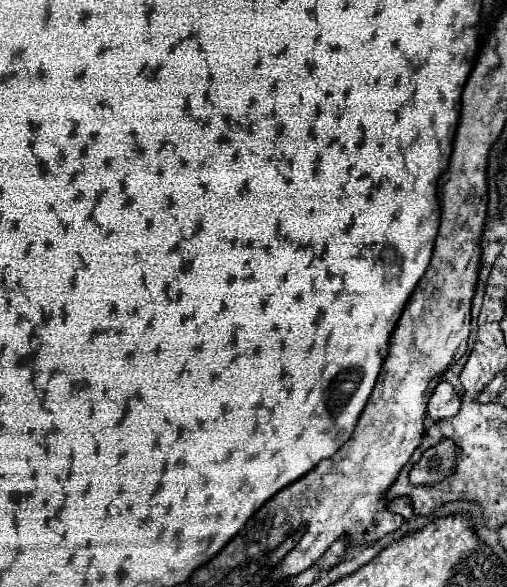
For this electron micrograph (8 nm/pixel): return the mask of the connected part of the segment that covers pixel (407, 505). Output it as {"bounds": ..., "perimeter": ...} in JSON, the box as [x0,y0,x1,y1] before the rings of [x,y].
{"bounds":[389,497,413,519],"perimeter":[[[397,497],[389,503],[389,511],[393,513],[401,513],[401,517],[411,519],[413,517],[413,507],[411,507],[411,499],[409,497]]]}

